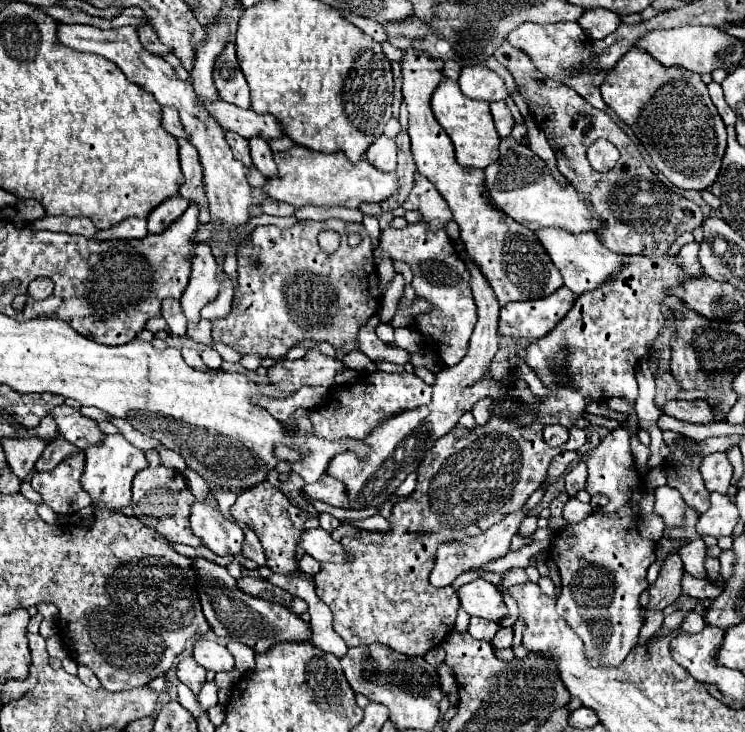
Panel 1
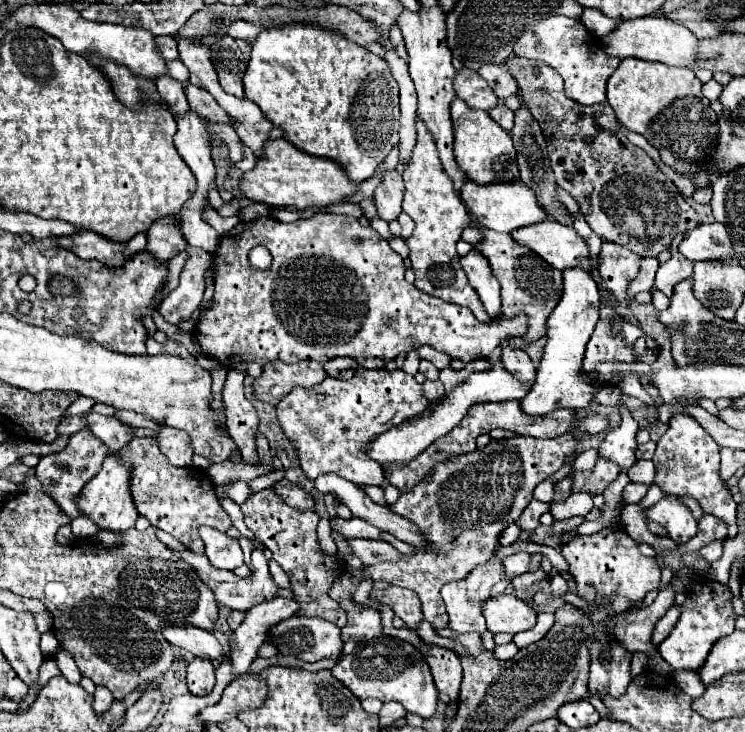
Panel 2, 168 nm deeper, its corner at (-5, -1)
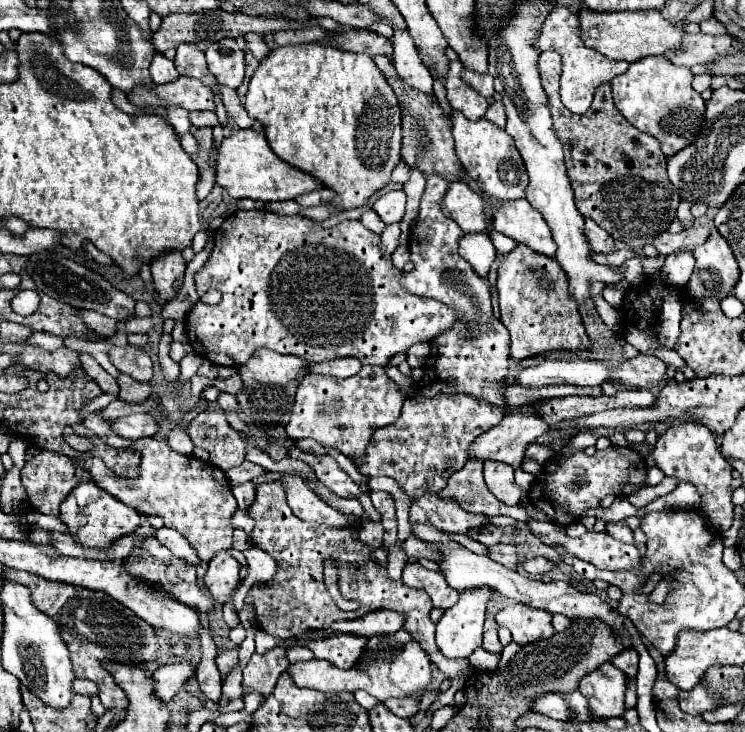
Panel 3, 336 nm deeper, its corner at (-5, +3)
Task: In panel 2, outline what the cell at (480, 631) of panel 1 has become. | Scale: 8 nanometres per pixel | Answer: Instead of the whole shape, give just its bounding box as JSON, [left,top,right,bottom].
[442,558,504,634]

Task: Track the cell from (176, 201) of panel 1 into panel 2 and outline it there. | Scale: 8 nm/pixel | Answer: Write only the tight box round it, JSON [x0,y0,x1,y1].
[146,218,186,264]

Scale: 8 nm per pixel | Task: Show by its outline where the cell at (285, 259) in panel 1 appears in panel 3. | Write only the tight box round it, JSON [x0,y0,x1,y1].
[186,210,460,366]

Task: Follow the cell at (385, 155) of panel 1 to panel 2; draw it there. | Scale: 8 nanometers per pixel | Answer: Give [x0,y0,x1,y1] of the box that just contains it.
[374,170,404,222]

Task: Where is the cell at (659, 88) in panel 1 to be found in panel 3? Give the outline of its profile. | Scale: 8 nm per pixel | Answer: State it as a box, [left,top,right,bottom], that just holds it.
[610,56,706,158]

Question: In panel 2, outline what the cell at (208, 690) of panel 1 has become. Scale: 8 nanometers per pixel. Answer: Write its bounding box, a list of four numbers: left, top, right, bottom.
[232,598,298,676]

